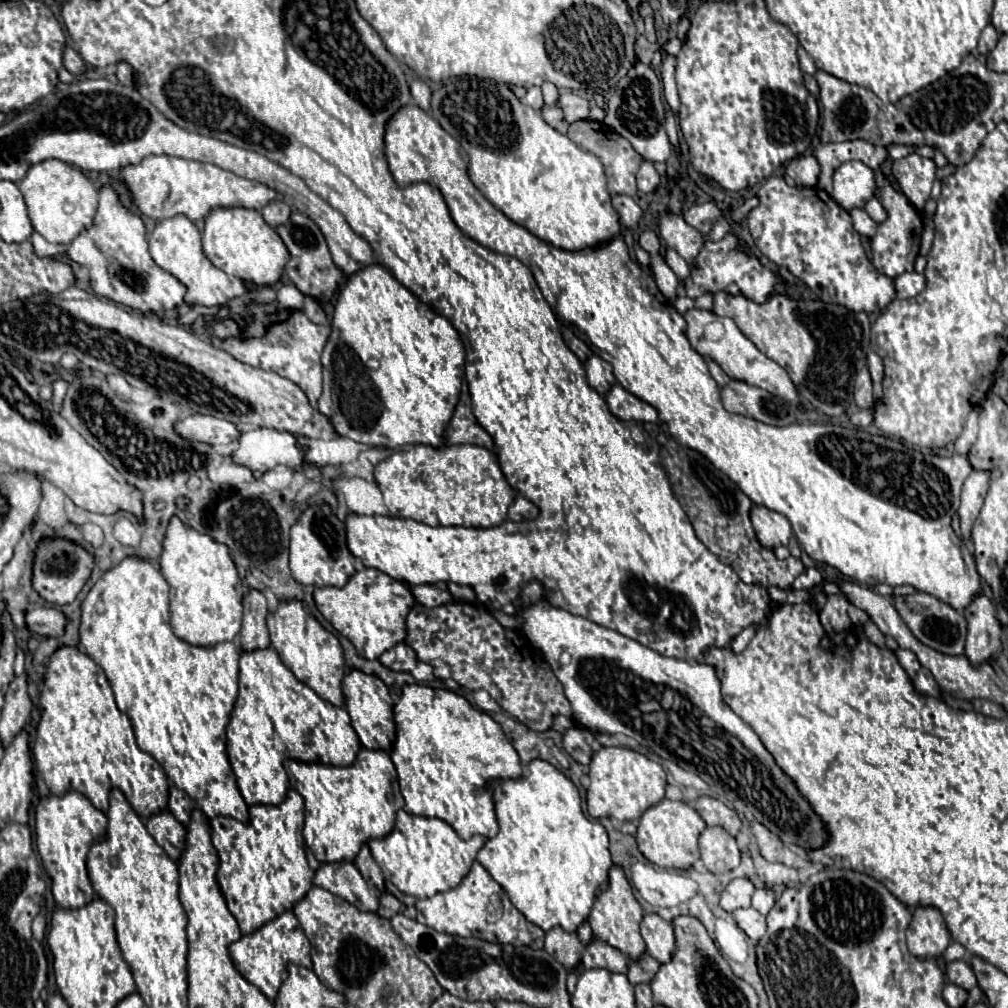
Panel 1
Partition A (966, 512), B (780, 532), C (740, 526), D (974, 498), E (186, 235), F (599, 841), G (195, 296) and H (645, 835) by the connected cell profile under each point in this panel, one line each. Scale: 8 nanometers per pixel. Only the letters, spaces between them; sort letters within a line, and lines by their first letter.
A D
B
C
E G
F
H

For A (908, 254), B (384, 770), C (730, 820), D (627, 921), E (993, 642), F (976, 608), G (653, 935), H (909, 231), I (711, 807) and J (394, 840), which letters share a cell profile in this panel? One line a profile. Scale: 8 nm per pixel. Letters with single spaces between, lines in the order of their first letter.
A H
B
C I
D
E F
G
J

